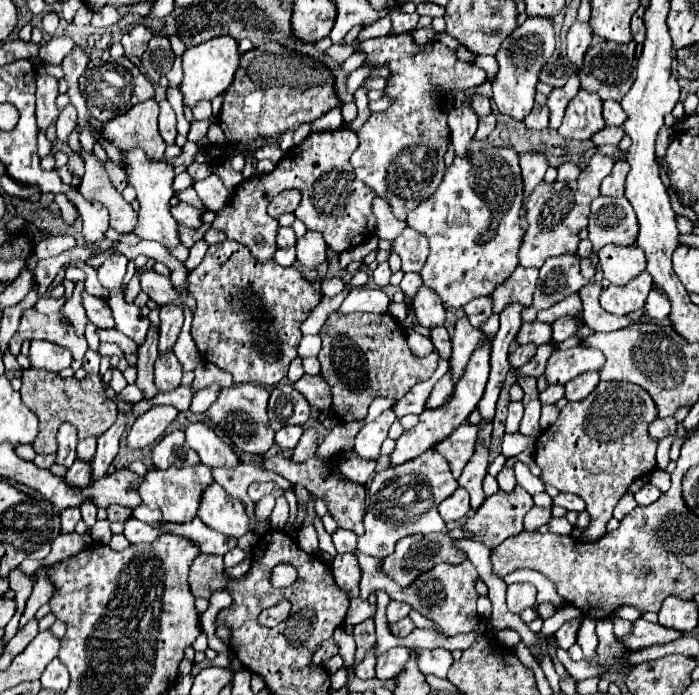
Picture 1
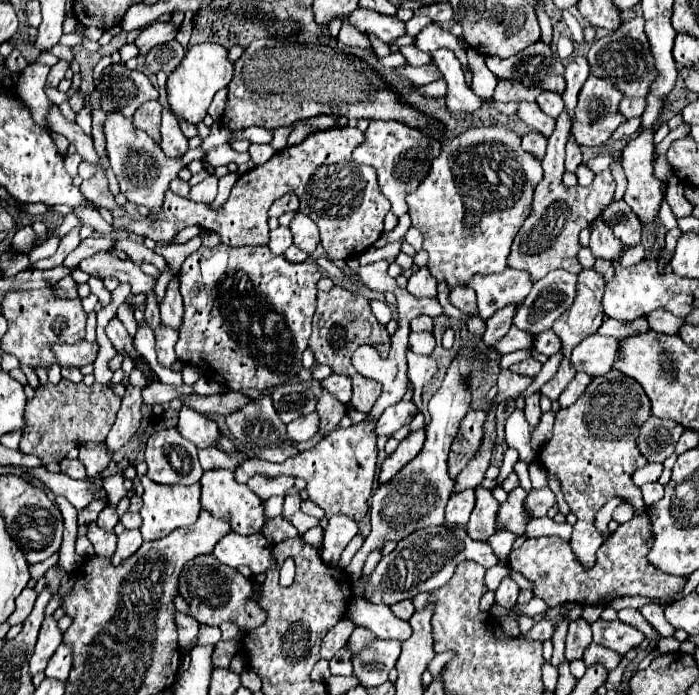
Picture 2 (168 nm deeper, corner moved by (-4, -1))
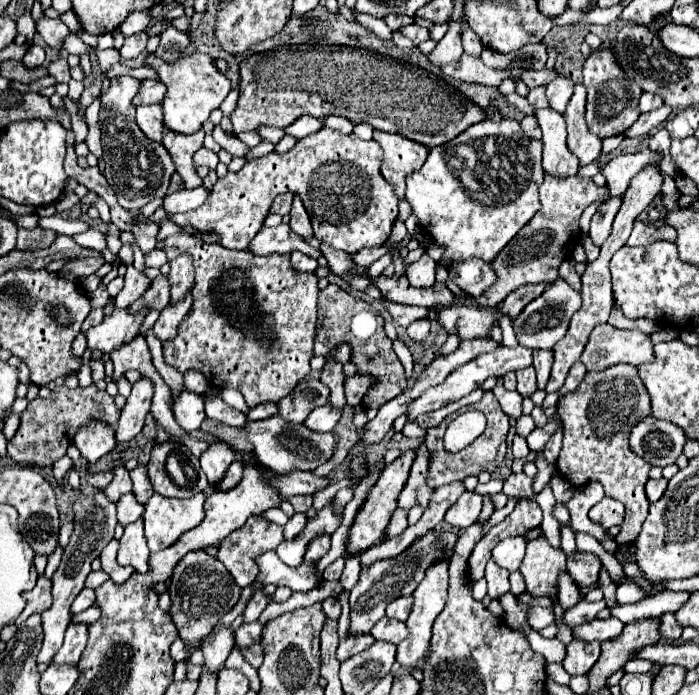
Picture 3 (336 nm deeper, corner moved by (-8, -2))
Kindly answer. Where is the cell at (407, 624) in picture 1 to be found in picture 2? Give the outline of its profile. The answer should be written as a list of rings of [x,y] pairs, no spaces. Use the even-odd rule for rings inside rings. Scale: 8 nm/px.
[[[360,595],[352,599],[350,613],[356,627],[368,627],[380,639],[406,641],[412,635],[412,627],[408,627],[408,621],[398,619],[388,605],[368,603],[368,599],[360,599]]]

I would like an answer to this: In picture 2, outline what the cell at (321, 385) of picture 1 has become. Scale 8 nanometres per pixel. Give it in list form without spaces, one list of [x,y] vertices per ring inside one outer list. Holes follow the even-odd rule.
[[[330,375],[326,379],[320,381],[320,387],[332,395],[336,395],[336,399],[340,399],[344,405],[350,403],[350,395],[352,395],[352,383],[346,375]]]

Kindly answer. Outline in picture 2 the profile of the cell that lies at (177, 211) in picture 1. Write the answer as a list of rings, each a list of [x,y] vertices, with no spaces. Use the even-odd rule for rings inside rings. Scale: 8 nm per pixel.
[[[228,173],[228,175],[220,177],[220,191],[218,191],[218,199],[216,199],[212,205],[208,205],[212,211],[220,209],[220,207],[226,203],[226,199],[228,199],[228,195],[230,195],[230,189],[234,187],[234,183],[236,183],[236,181],[238,181],[238,173]]]

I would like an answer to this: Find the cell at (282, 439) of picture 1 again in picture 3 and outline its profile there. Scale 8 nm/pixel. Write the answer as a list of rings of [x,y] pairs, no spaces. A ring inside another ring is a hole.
[[[324,404],[320,408],[314,408],[304,424],[308,424],[308,428],[316,432],[330,432],[338,424],[340,416],[342,416],[340,408],[332,408],[332,404]]]

